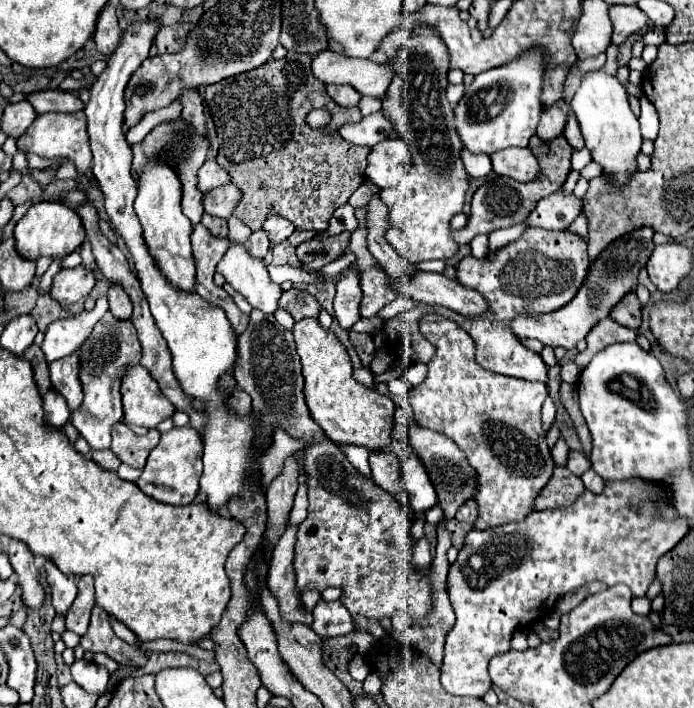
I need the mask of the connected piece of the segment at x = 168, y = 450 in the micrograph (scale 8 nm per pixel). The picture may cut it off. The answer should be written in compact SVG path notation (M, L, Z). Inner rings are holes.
M190 425L174 427L172 431L162 435L158 447L150 453L144 473L136 481L136 485L156 501L162 501L168 505L188 505L194 501L198 493L200 471L204 469L202 455L204 455L204 445L200 443L198 431Z

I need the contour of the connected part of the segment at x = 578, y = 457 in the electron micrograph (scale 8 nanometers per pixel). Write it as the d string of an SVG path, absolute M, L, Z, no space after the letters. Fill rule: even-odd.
M570 451L570 457L568 457L568 465L566 465L576 477L580 477L584 471L590 469L590 461L584 453L580 451Z

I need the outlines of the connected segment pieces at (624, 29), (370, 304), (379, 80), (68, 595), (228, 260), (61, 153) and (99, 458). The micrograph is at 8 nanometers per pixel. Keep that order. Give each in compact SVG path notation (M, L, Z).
M612 5L610 7L610 19L612 19L612 43L620 45L628 35L648 29L650 21L648 17L636 7L636 5Z
M366 207L356 211L356 219L358 219L358 229L352 233L350 237L350 251L354 251L358 255L358 265L362 267L362 277L360 277L360 285L362 285L362 303L360 303L360 315L362 317L374 317L380 307L384 307L386 303L392 303L396 293L388 287L388 277L384 271L376 269L376 259L370 255L368 247L366 247Z
M322 51L312 59L312 73L326 85L352 85L358 93L382 99L392 69L370 59L354 59L334 51Z
M46 561L44 567L46 567L46 573L48 573L48 583L52 587L52 603L56 607L56 613L64 617L68 613L68 609L72 607L76 595L78 595L76 577L60 573L60 569L50 561Z
M242 245L230 247L224 259L218 263L218 273L224 275L244 299L258 311L272 315L278 309L278 299L282 295L280 285L268 279L268 271L260 259L254 259Z
M42 113L38 119L28 127L28 131L18 139L20 151L30 151L40 157L68 157L74 161L78 175L86 175L90 171L92 153L88 147L88 133L84 123L84 113Z
M110 449L108 451L92 451L92 459L108 471L116 471L120 467L120 459L116 459L116 455L112 455Z

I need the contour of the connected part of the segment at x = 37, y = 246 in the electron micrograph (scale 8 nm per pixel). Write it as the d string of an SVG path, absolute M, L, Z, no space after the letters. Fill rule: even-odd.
M40 201L32 205L28 213L16 223L14 239L16 239L16 249L24 259L36 261L44 255L62 259L84 243L86 231L84 231L84 225L80 223L80 215L76 215L72 207L66 207L60 201Z

